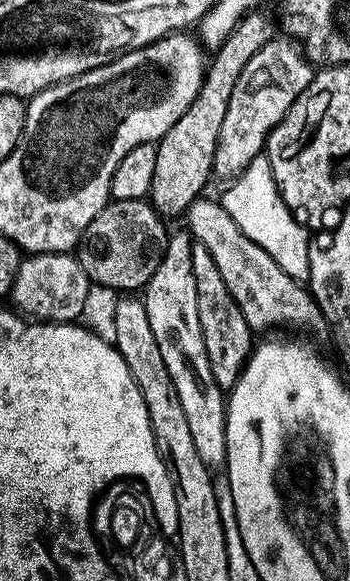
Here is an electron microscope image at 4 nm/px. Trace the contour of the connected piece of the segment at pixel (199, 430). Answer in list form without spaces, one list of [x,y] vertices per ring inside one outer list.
[[[190,243],[187,245],[167,244],[156,275],[152,275],[152,279],[146,284],[144,300],[148,311],[148,324],[152,327],[152,335],[156,335],[156,344],[160,346],[164,367],[168,367],[172,387],[176,387],[176,395],[180,395],[180,407],[184,407],[184,415],[188,419],[188,428],[196,452],[207,467],[215,467],[214,465],[222,467],[226,463],[224,390],[212,379],[212,369],[208,367],[208,355],[204,351],[204,335],[200,331],[200,310],[196,307],[196,279],[192,275],[193,250],[194,245]]]

